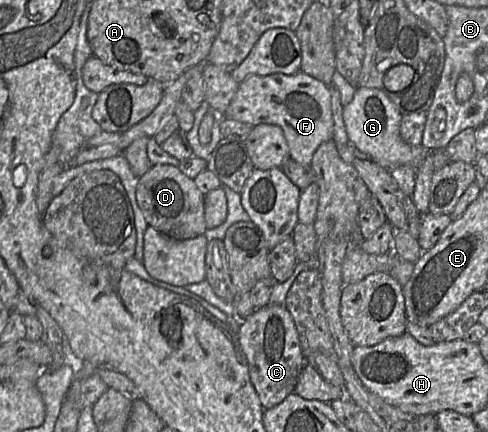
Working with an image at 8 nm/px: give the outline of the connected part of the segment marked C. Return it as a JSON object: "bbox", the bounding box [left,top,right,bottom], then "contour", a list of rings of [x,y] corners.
{"bbox":[239,304,306,410],"contour":[[[268,304],[241,320],[239,343],[264,410],[278,405],[294,392],[306,360],[294,320],[284,305]]]}

